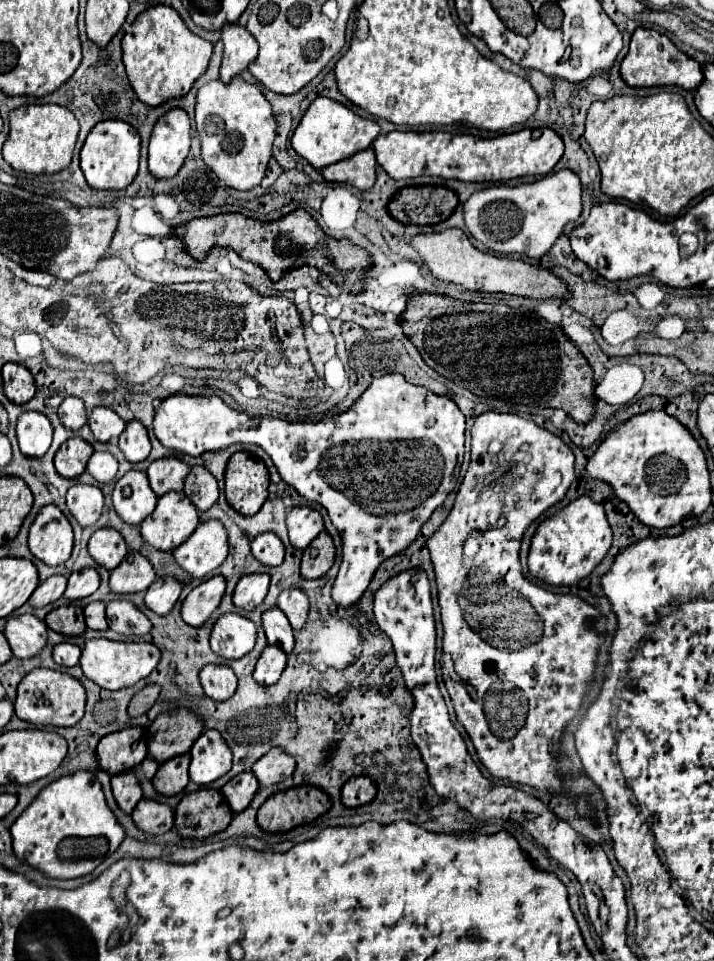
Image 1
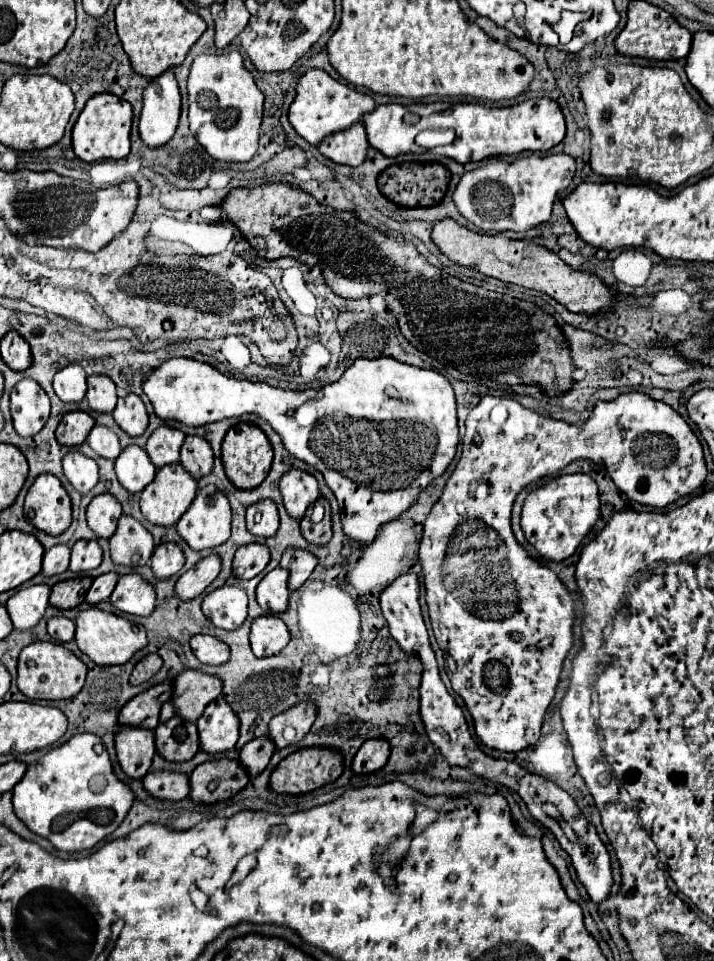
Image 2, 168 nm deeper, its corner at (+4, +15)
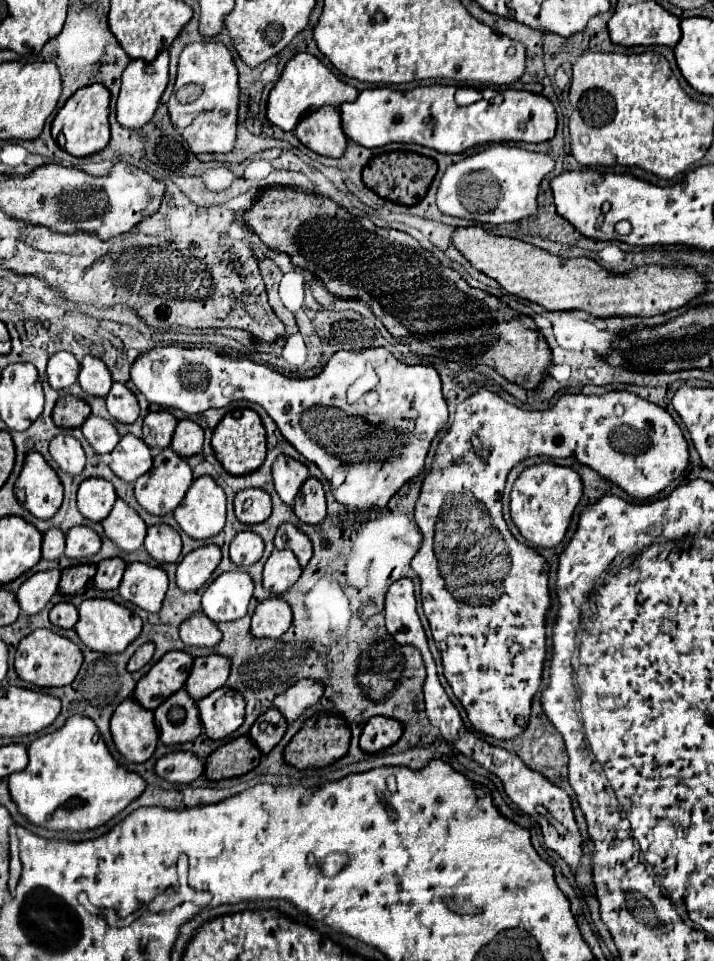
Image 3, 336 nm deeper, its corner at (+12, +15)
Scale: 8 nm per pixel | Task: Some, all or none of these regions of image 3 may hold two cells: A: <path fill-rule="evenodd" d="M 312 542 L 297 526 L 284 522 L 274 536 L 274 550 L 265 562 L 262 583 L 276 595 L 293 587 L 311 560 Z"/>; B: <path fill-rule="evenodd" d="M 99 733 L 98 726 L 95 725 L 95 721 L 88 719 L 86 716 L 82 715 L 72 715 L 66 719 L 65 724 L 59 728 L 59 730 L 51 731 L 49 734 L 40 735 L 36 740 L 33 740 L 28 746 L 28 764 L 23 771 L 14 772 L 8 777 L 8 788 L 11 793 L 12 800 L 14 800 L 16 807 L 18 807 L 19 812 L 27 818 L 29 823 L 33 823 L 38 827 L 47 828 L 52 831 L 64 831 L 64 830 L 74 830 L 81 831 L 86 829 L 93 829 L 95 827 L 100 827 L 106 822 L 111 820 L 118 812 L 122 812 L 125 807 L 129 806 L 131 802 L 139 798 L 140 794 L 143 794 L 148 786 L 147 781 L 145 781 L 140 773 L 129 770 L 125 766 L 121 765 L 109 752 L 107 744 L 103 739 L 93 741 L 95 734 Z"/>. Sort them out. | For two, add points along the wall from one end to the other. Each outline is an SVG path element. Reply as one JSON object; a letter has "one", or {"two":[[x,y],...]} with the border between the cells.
{"A":{"two":[[274,548],[289,549],[303,567]]},"B":"one"}

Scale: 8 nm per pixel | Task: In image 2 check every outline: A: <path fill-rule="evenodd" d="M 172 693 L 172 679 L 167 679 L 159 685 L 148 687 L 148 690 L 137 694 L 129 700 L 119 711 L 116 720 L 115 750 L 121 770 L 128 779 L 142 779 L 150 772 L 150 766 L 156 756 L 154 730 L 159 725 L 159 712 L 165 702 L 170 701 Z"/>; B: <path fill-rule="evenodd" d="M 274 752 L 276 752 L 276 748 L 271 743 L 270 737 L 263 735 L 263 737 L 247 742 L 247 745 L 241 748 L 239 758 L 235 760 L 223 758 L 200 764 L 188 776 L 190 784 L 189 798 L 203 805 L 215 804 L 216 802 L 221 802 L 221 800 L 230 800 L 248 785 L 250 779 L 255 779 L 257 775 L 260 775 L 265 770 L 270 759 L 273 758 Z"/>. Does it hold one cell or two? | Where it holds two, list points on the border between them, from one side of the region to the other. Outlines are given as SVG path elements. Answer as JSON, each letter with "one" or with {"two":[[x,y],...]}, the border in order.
{"A":{"two":[[117,728],[119,726],[130,726],[151,729],[153,731]]},"B":{"two":[[235,759],[243,768],[250,778]]}}

